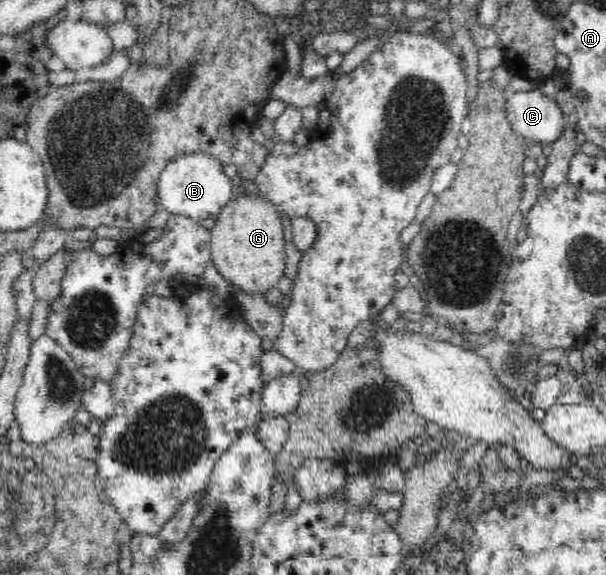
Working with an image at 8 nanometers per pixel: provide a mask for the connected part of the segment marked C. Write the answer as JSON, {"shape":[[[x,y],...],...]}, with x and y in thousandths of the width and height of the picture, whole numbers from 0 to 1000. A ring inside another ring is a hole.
{"shape":[[[888,153],[840,162],[833,202],[847,228],[860,235],[865,247],[917,247],[937,217],[916,172]]]}

